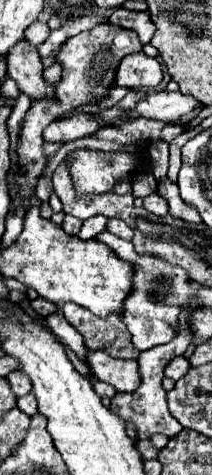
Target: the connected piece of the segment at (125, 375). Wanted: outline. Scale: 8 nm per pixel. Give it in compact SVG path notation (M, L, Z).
M90 351L88 359L90 359L90 367L92 367L94 375L100 381L110 383L116 391L132 393L132 391L136 391L138 383L142 381L136 361L114 359L104 351Z

